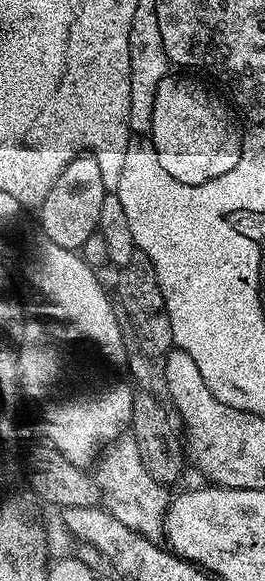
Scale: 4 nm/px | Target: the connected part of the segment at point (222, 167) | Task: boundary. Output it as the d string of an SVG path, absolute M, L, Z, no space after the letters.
M164 77L154 89L152 101L148 137L156 148L160 168L172 180L199 186L224 176L240 160L243 131L230 119L227 103L213 98L200 83L190 78Z

